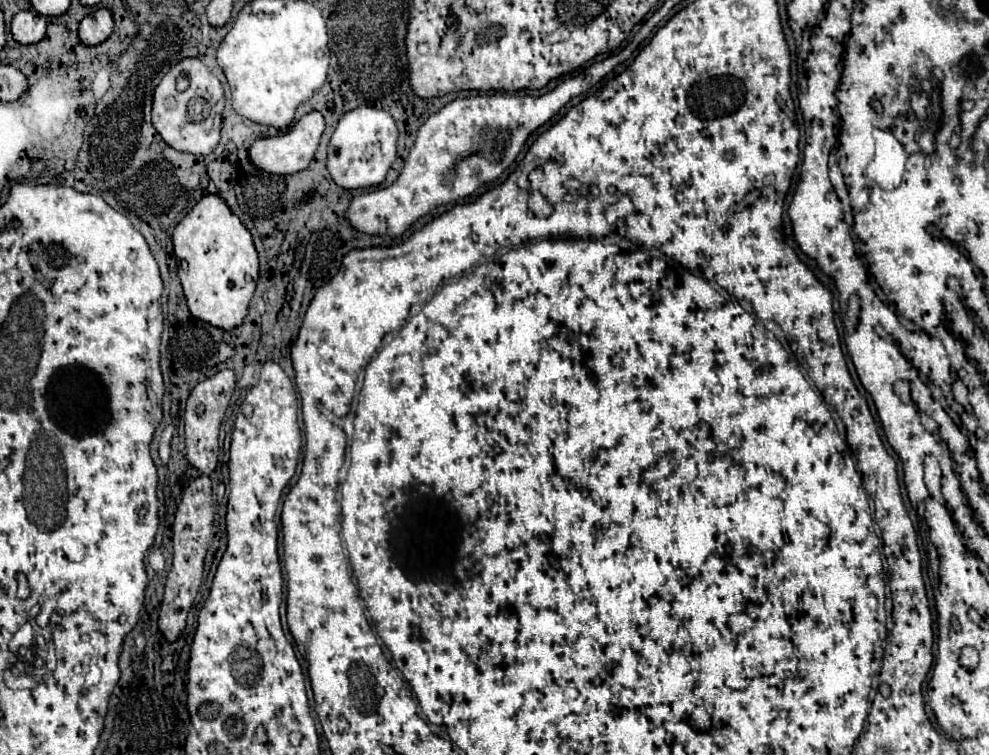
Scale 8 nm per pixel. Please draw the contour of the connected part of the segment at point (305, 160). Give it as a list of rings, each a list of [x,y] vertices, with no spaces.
[[[311,111],[311,113],[303,115],[285,133],[279,133],[277,137],[257,139],[249,147],[249,161],[257,169],[267,171],[267,173],[273,173],[273,175],[293,175],[293,173],[299,173],[299,171],[303,171],[303,169],[309,167],[309,161],[313,159],[313,155],[317,151],[317,145],[319,145],[319,139],[323,135],[323,129],[325,129],[323,115],[317,113],[317,111]]]

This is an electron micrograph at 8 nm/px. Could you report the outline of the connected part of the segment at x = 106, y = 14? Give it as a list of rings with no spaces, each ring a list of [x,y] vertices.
[[[97,9],[89,13],[79,25],[79,39],[85,45],[99,45],[113,33],[113,15],[109,9]]]

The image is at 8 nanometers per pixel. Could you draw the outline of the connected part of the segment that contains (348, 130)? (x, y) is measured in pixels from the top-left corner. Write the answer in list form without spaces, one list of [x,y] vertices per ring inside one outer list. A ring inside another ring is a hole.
[[[357,107],[341,115],[329,147],[327,147],[327,171],[331,179],[343,189],[377,187],[383,183],[391,163],[397,157],[397,127],[389,113],[373,107]]]

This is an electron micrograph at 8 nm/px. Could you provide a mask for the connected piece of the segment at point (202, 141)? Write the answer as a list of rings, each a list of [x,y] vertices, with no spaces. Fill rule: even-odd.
[[[183,59],[167,71],[155,89],[153,127],[169,147],[191,155],[207,155],[219,143],[223,105],[225,93],[219,79],[199,59]],[[183,79],[187,79],[187,85]]]

